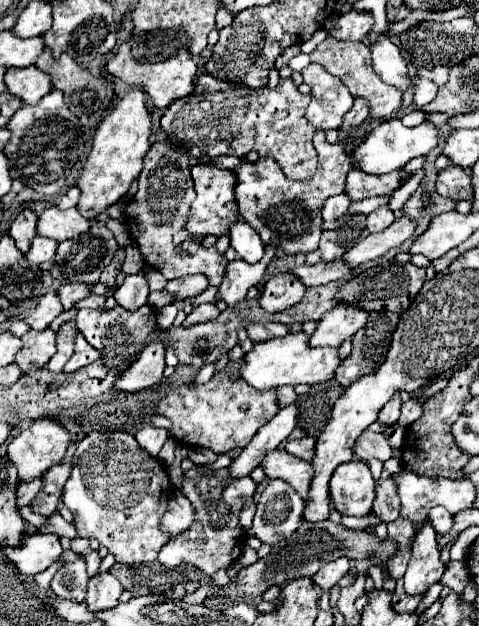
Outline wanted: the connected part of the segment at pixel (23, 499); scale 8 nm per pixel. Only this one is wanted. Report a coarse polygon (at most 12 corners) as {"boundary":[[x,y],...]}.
{"boundary":[[42,478],[18,486],[18,506],[28,506],[40,492]]}

